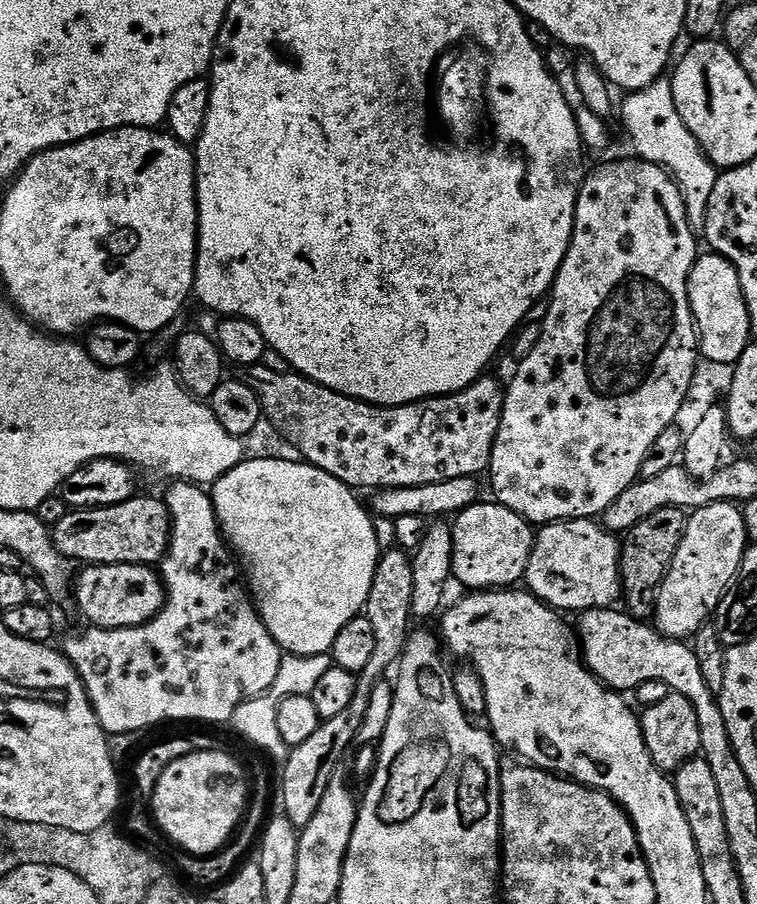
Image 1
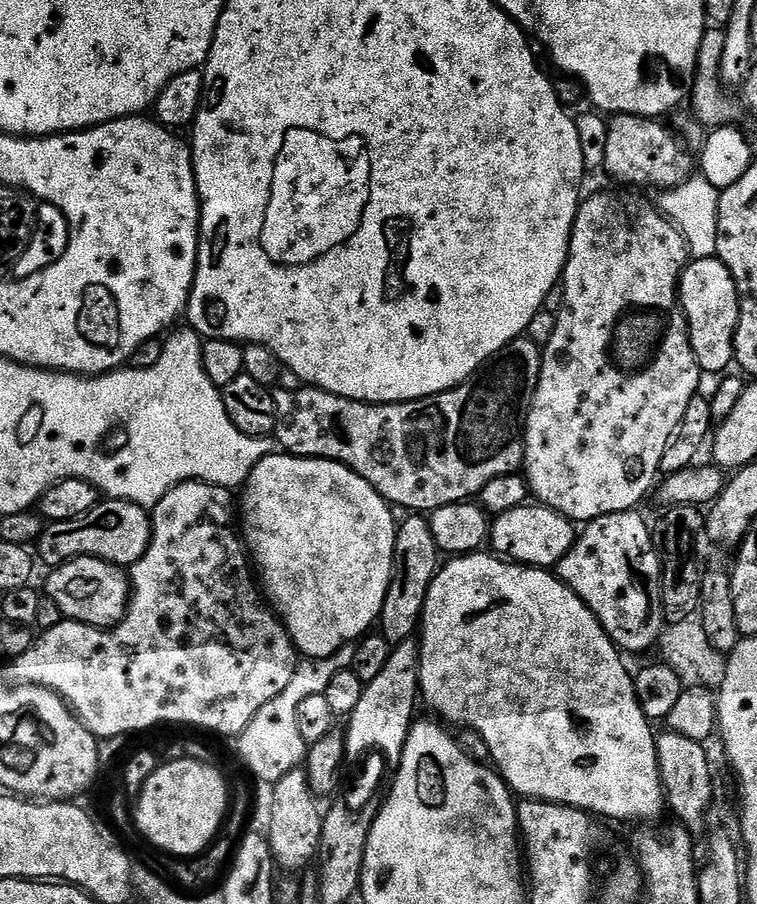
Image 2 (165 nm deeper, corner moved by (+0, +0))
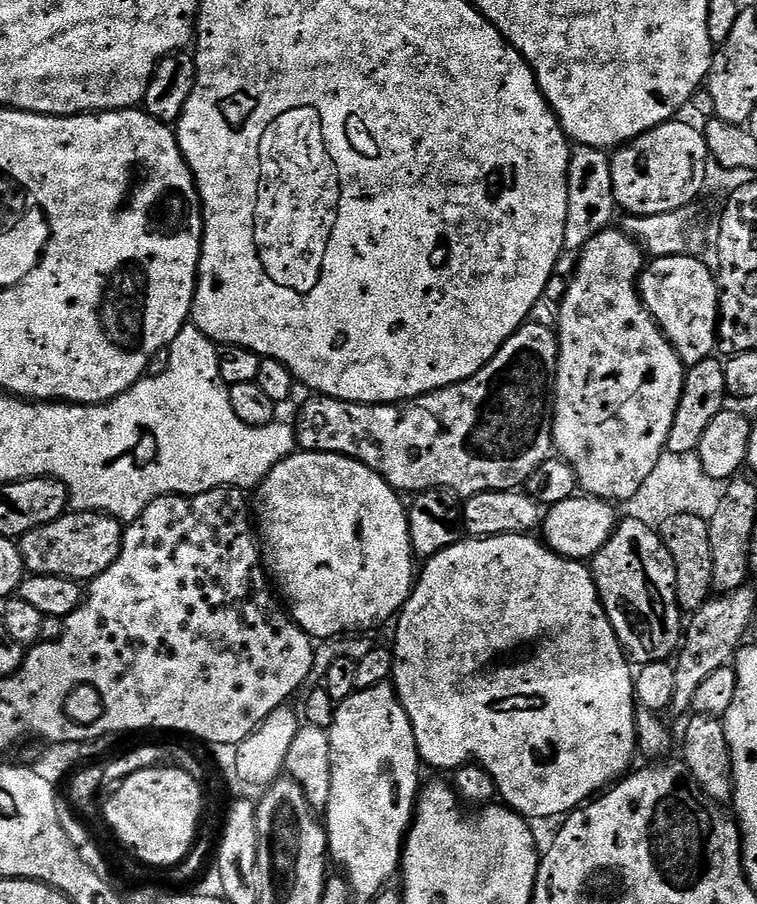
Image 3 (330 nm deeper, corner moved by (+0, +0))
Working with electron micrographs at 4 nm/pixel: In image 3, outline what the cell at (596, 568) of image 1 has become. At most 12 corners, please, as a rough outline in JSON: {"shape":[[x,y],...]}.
{"shape":[[621,519],[590,567],[640,666],[682,644],[676,564],[659,531]]}

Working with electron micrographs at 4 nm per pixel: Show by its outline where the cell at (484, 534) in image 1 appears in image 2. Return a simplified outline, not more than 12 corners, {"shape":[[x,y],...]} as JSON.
{"shape":[[528,502],[491,521],[490,548],[517,564],[551,569],[577,525]]}

